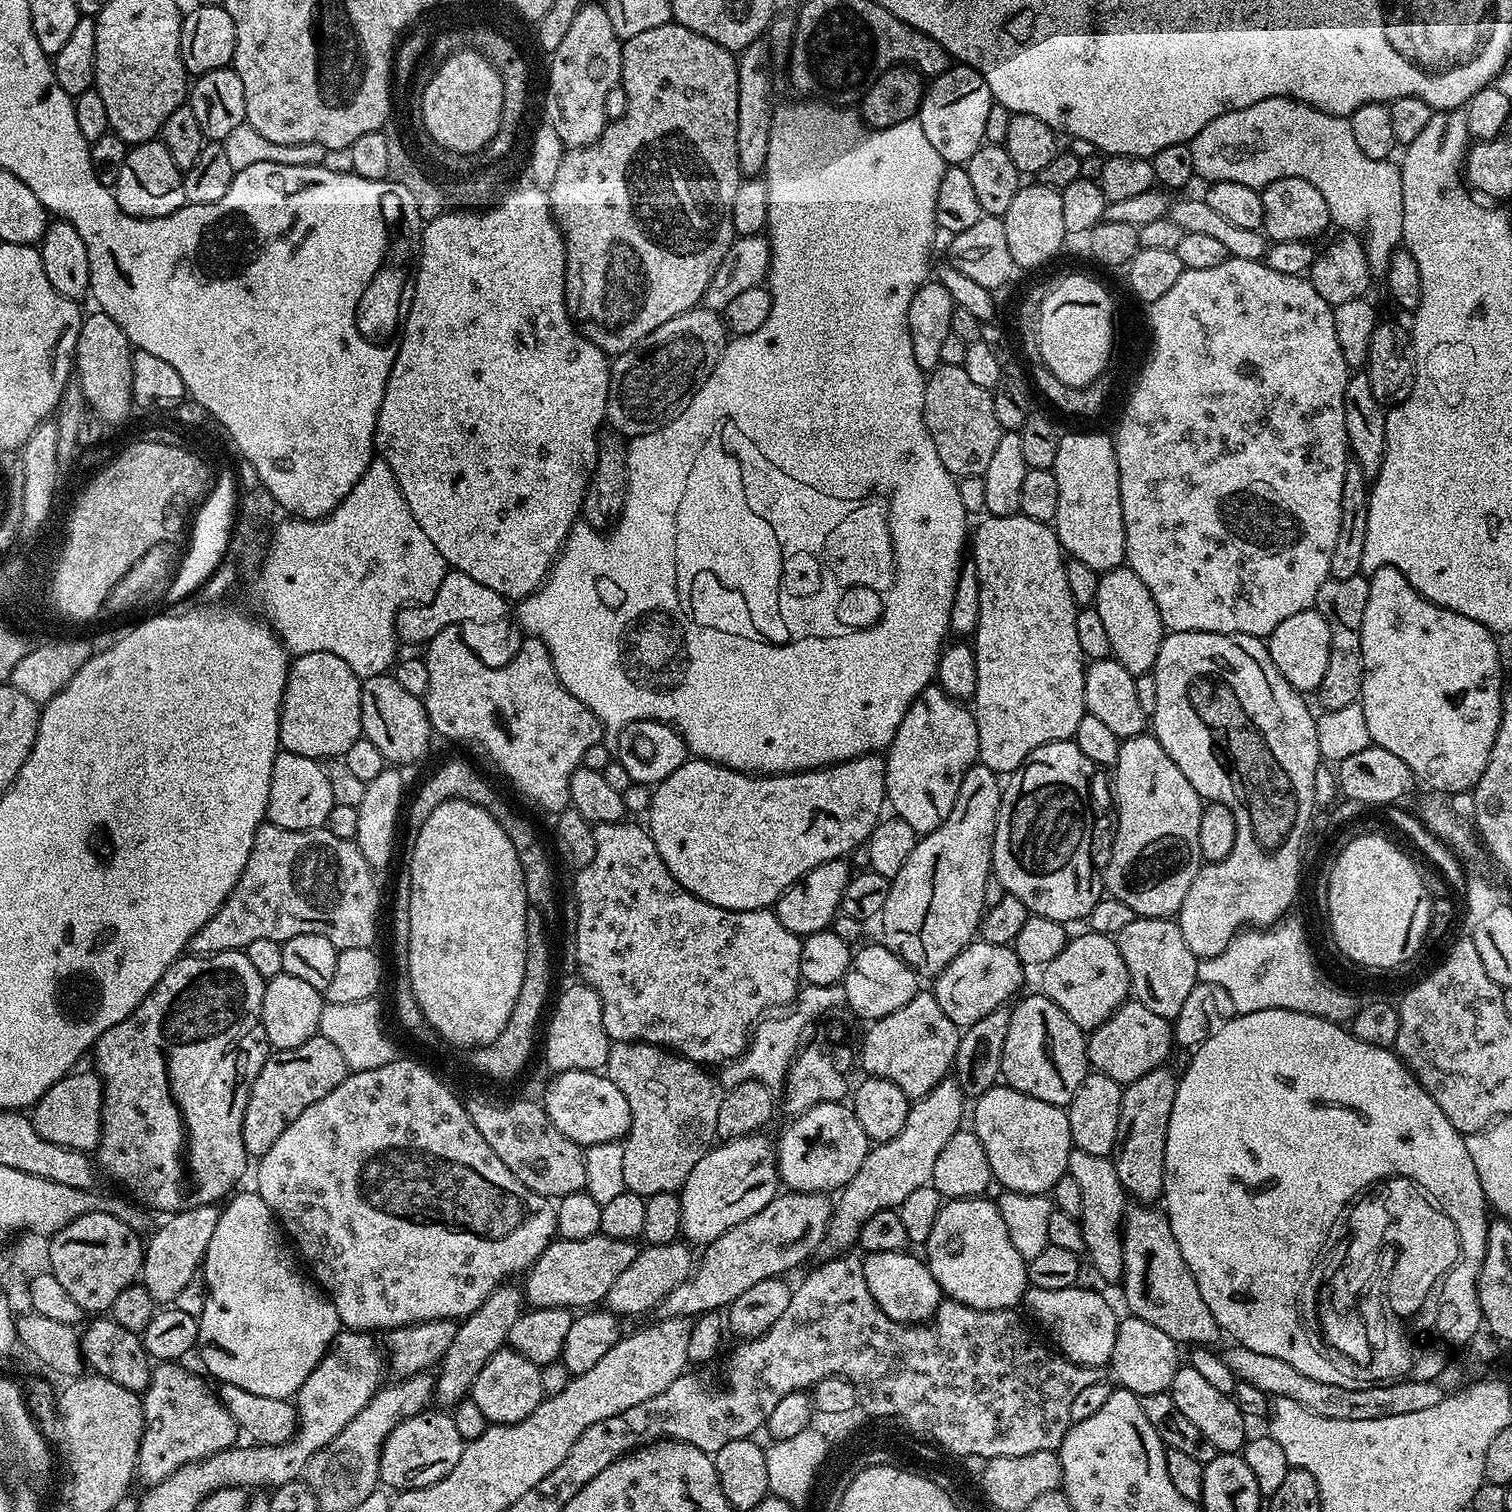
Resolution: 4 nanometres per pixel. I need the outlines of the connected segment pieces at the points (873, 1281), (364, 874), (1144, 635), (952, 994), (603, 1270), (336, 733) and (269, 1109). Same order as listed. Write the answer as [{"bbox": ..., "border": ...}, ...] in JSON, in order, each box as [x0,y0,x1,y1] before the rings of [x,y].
[{"bbox":[863,1251,942,1324],"border":[[[911,1251],[902,1252],[870,1252],[863,1257],[864,1261],[864,1281],[866,1282],[866,1290],[870,1290],[870,1294],[874,1298],[874,1302],[878,1302],[878,1306],[882,1310],[882,1314],[886,1314],[890,1318],[894,1318],[894,1322],[902,1322],[903,1324],[921,1324],[929,1321],[935,1314],[942,1299],[942,1293],[938,1282],[934,1278],[934,1274],[930,1274],[927,1263],[923,1259],[920,1260],[916,1256],[911,1256]]]},{"bbox":[190,822,380,954],"border":[[[271,822],[260,824],[254,834],[254,846],[250,850],[250,858],[246,862],[238,882],[232,887],[232,893],[226,898],[226,902],[220,909],[216,911],[214,918],[210,918],[210,922],[206,922],[206,926],[202,926],[202,930],[198,930],[198,934],[194,934],[190,945],[191,951],[196,954],[231,952],[246,949],[250,946],[250,942],[261,938],[283,942],[294,938],[298,934],[322,934],[322,938],[330,938],[330,942],[334,942],[334,946],[338,950],[342,948],[371,948],[377,943],[375,941],[376,927],[380,924],[380,888],[376,885],[376,876],[377,873],[366,862],[366,858],[362,856],[362,850],[358,850],[355,840],[334,838],[334,834],[330,834],[327,827],[311,828],[310,830],[286,830],[282,826]]]},{"bbox":[1094,567,1166,677],"border":[[[1130,567],[1111,568],[1100,577],[1094,606],[1106,625],[1114,659],[1126,666],[1134,677],[1151,673],[1156,666],[1166,629],[1150,590],[1146,590],[1146,582],[1142,582],[1142,578],[1138,578]]]},{"bbox":[934,939,1026,1030],"border":[[[977,939],[966,945],[952,959],[950,966],[935,977],[934,995],[946,1018],[963,1030],[978,1022],[978,1018],[986,1018],[990,1010],[1005,1007],[1009,1003],[1007,1000],[1023,986],[1024,972],[1026,965],[1018,958],[1015,947]]]},{"bbox":[523,1233,637,1309],"border":[[[601,1233],[577,1240],[553,1239],[523,1277],[524,1299],[532,1308],[591,1309],[603,1301],[618,1274],[634,1262],[637,1251],[633,1241],[610,1238]]]},{"bbox":[280,652,362,762],"border":[[[311,652],[295,657],[288,666],[288,681],[280,707],[281,749],[321,762],[343,757],[362,736],[361,683],[338,654]]]},{"bbox":[240,1034,349,1157],"border":[[[319,1034],[302,1042],[302,1046],[282,1048],[268,1055],[252,1083],[240,1131],[249,1157],[264,1156],[266,1150],[278,1142],[282,1130],[286,1130],[286,1126],[306,1110],[306,1106],[314,1106],[314,1102],[326,1098],[326,1094],[330,1094],[330,1090],[349,1075],[348,1063],[346,1058],[342,1058],[338,1046],[334,1046],[334,1042],[326,1042],[326,1038]]]}]

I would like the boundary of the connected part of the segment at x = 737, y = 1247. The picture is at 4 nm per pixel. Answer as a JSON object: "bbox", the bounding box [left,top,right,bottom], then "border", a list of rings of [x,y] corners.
{"bbox":[659,1190,833,1318],"border":[[[788,1190],[777,1194],[754,1218],[738,1222],[738,1226],[726,1230],[722,1238],[703,1249],[704,1254],[689,1279],[659,1304],[659,1317],[695,1318],[702,1313],[719,1311],[755,1283],[785,1275],[784,1272],[802,1263],[819,1244],[825,1243],[833,1211],[833,1197],[823,1192]]]}

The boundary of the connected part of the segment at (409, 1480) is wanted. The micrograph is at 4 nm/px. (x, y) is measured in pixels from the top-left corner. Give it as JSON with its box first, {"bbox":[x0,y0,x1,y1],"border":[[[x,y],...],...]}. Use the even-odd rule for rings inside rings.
{"bbox":[382,1410,466,1489],"border":[[[425,1410],[401,1420],[392,1433],[387,1445],[386,1455],[382,1460],[382,1476],[393,1484],[393,1489],[421,1488],[430,1486],[454,1466],[458,1466],[458,1458],[462,1458],[466,1441],[458,1434],[458,1426],[454,1426],[451,1415],[444,1410],[432,1412]],[[445,1412],[445,1413],[444,1413]]]}

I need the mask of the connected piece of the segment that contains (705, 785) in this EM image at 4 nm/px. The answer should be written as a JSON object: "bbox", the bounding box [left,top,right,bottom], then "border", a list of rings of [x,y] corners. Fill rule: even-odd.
{"bbox":[646,754,886,912],"border":[[[869,754],[853,760],[846,760],[843,764],[830,764],[826,768],[814,768],[806,772],[787,772],[781,776],[762,776],[739,772],[709,760],[688,758],[669,777],[652,788],[652,801],[646,813],[646,819],[648,819],[646,827],[648,833],[652,835],[654,846],[658,846],[658,854],[662,854],[662,862],[666,862],[666,870],[670,870],[670,874],[674,874],[677,882],[690,894],[694,894],[714,906],[735,912],[753,912],[759,908],[768,910],[775,905],[780,895],[795,880],[801,880],[807,872],[826,862],[847,857],[847,852],[854,851],[859,844],[861,847],[867,841],[869,834],[876,829],[876,825],[882,819],[880,811],[886,808],[884,761],[883,755]]]}

